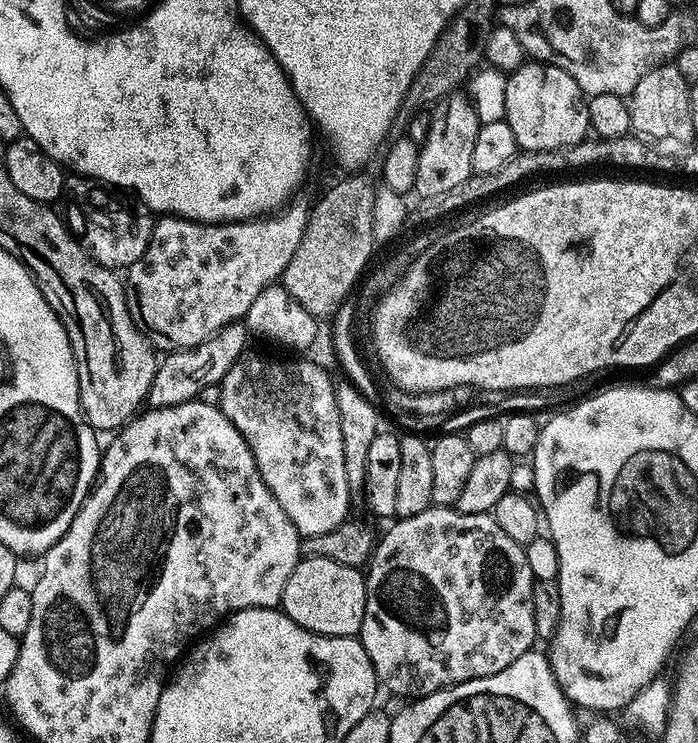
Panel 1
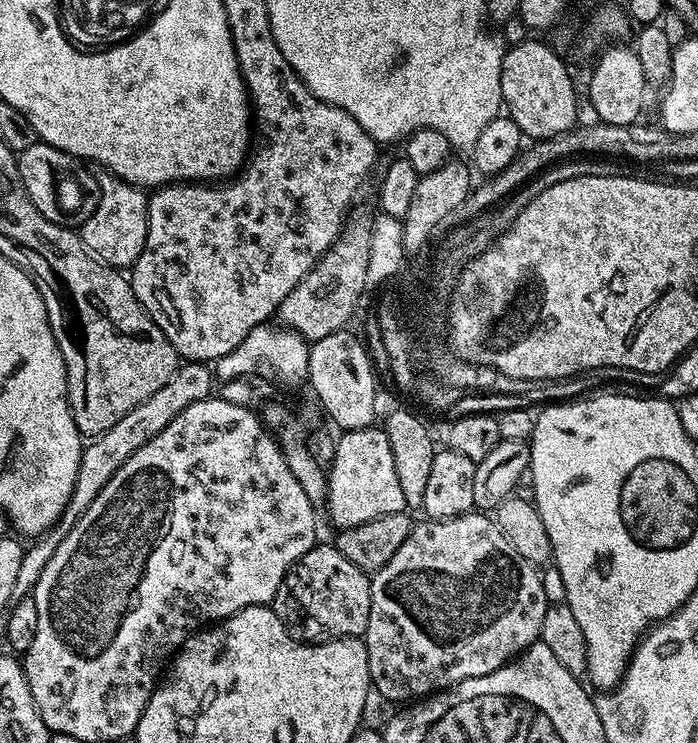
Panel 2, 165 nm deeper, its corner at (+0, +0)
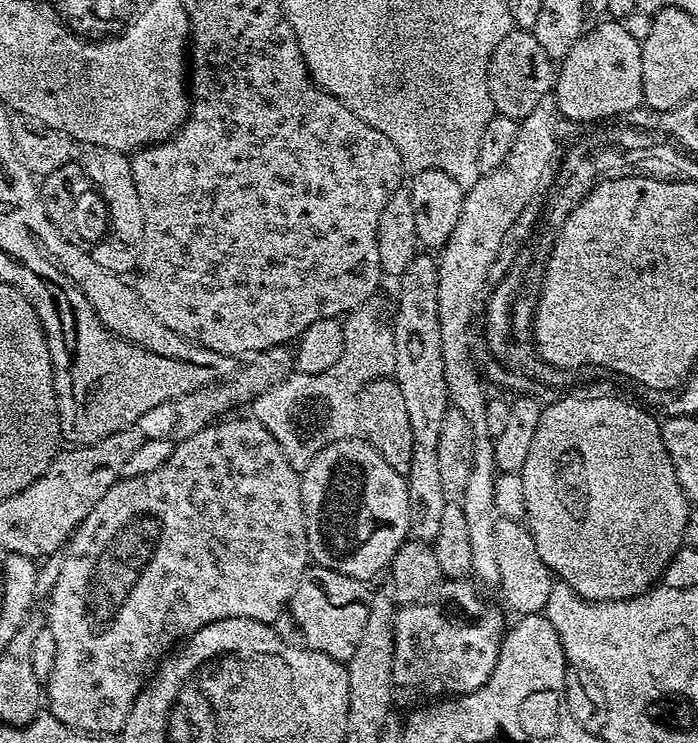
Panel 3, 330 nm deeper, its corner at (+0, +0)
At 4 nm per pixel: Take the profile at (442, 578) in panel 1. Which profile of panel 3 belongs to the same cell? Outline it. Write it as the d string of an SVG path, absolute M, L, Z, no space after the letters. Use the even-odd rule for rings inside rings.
M445 579L431 598L395 609L391 688L397 705L416 706L445 694L473 692L490 678L506 623L503 614L487 604L479 591L471 579Z

